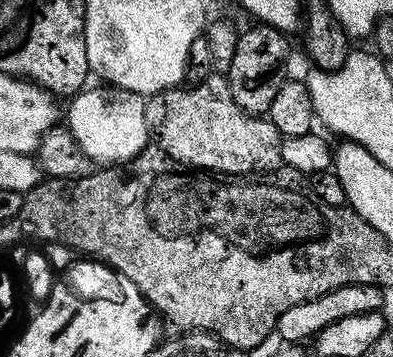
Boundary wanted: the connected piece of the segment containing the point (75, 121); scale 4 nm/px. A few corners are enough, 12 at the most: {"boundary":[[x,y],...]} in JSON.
{"boundary":[[87,86],[64,115],[77,150],[102,165],[150,143],[146,99]]}

